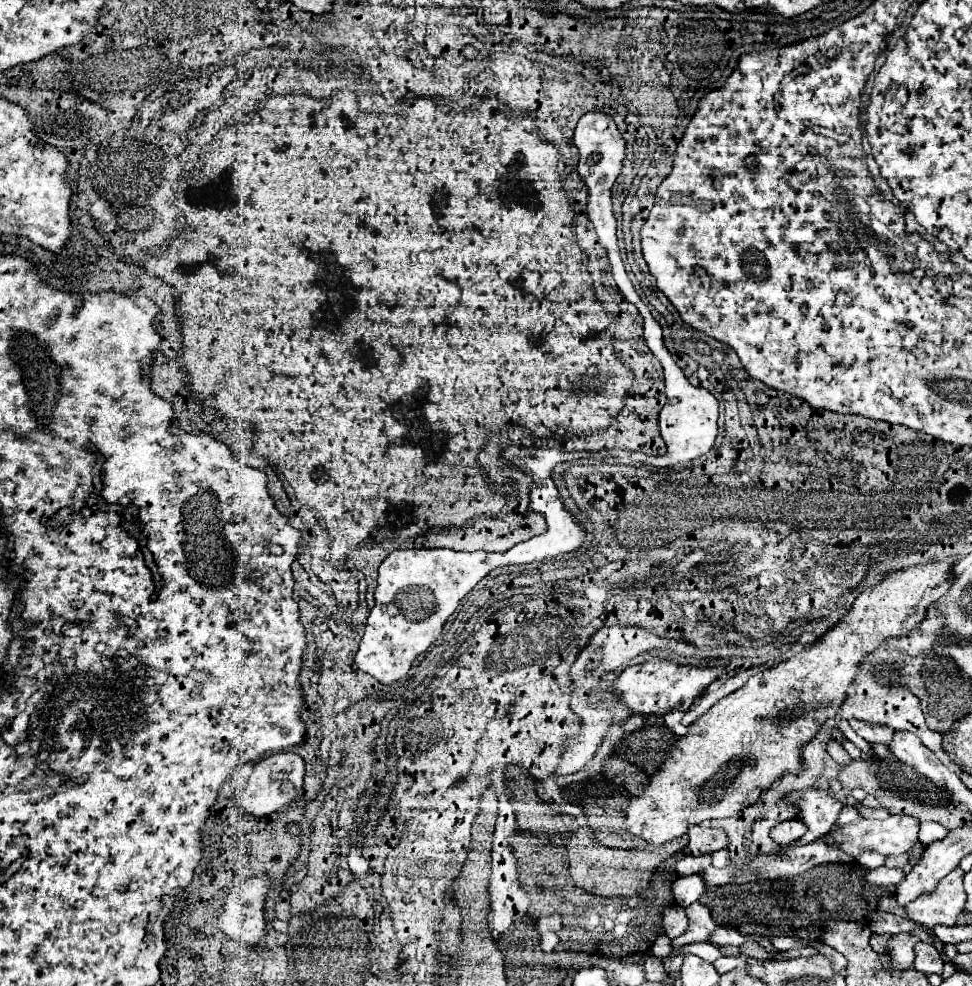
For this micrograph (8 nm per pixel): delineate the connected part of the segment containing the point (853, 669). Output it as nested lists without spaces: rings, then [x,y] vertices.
[[[948,558],[942,562],[920,564],[890,574],[874,588],[864,590],[852,604],[852,610],[810,648],[802,650],[786,662],[780,662],[778,666],[758,672],[734,694],[718,700],[690,726],[690,732],[686,736],[680,736],[662,768],[650,778],[644,794],[626,802],[624,812],[628,832],[656,846],[666,844],[674,838],[684,836],[692,824],[742,814],[742,810],[746,806],[754,806],[760,794],[768,790],[778,778],[784,774],[798,774],[802,770],[802,748],[810,744],[810,740],[818,734],[828,718],[834,718],[840,712],[842,702],[846,700],[846,690],[850,684],[854,684],[862,660],[888,638],[906,636],[922,622],[928,606],[946,594],[948,586],[952,584],[952,562],[954,558]]]

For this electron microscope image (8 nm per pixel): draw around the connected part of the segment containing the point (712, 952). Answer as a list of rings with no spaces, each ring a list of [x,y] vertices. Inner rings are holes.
[[[706,942],[688,944],[688,946],[686,946],[686,952],[692,952],[692,954],[700,956],[700,958],[706,960],[706,962],[716,962],[716,960],[722,956],[722,952],[720,952],[718,946],[712,946],[712,944],[706,944]]]

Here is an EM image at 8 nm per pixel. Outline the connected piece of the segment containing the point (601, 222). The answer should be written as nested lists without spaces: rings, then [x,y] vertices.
[[[586,112],[574,130],[574,144],[580,152],[580,162],[578,162],[578,174],[582,182],[588,186],[588,204],[586,204],[586,216],[594,224],[598,242],[606,248],[608,260],[612,266],[624,266],[620,260],[618,252],[618,242],[616,242],[616,218],[612,214],[612,200],[610,200],[610,190],[620,174],[622,160],[624,160],[624,146],[626,140],[618,132],[612,116],[602,114],[602,112]]]

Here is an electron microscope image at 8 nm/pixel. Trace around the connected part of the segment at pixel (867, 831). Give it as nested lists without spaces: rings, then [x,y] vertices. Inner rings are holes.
[[[908,814],[890,816],[888,820],[856,820],[852,824],[834,828],[832,842],[836,846],[840,846],[852,858],[858,858],[862,850],[876,850],[876,852],[888,856],[888,854],[908,852],[918,842],[918,830],[920,830],[920,820],[914,816],[908,816]]]

